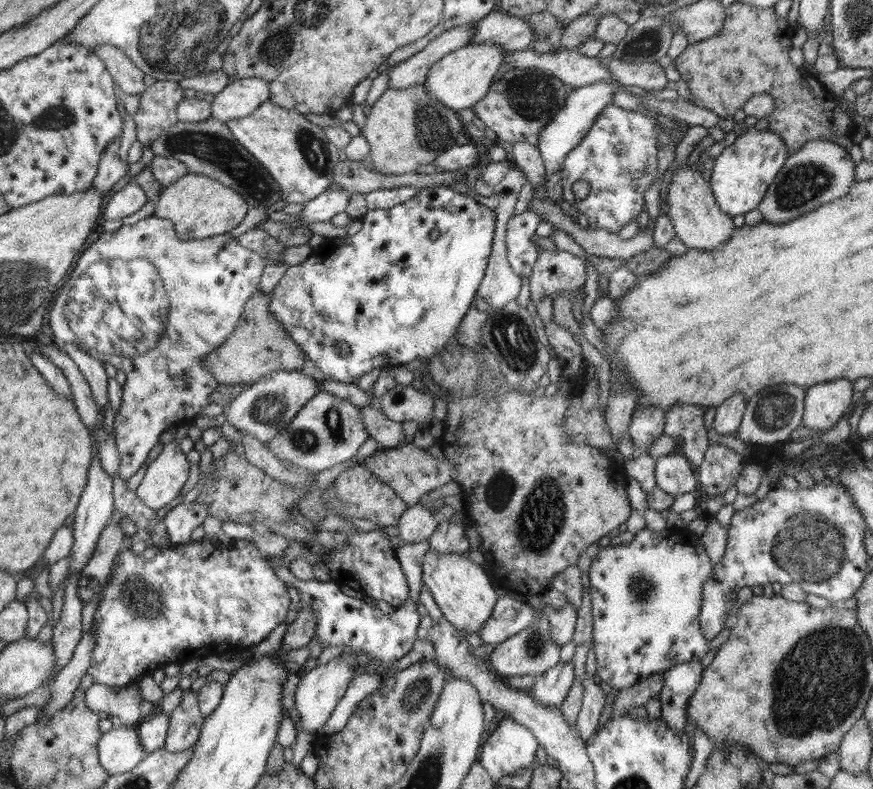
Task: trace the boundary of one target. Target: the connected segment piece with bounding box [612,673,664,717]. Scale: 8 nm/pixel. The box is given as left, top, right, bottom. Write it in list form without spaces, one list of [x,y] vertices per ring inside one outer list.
[[[654,673],[635,685],[619,689],[619,694],[613,702],[612,717],[627,716],[631,709],[646,706],[648,700],[661,693],[663,684],[663,673]]]

